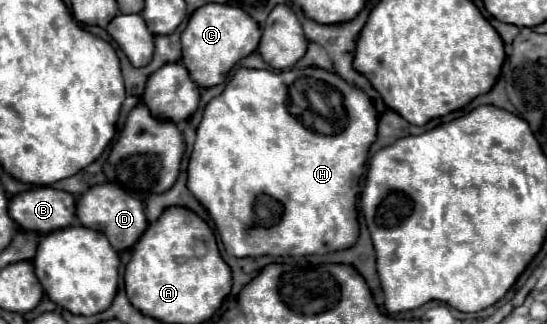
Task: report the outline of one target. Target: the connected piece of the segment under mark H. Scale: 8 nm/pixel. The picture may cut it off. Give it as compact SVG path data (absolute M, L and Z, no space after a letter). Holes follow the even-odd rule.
M239 68L225 90L213 98L203 112L203 120L197 128L197 140L189 160L189 180L187 188L193 196L207 208L211 220L215 222L217 234L227 254L237 258L245 256L309 256L309 254L329 254L337 250L351 248L359 238L357 220L357 194L359 180L365 174L369 146L377 140L377 110L373 108L369 96L357 86L345 82L335 72L321 68L305 70L253 70ZM301 76L311 76L317 80L327 80L343 94L343 106L347 112L347 126L339 134L319 134L305 128L291 112L287 104L289 84ZM261 194L277 198L283 202L283 218L271 228L253 226L253 200Z

